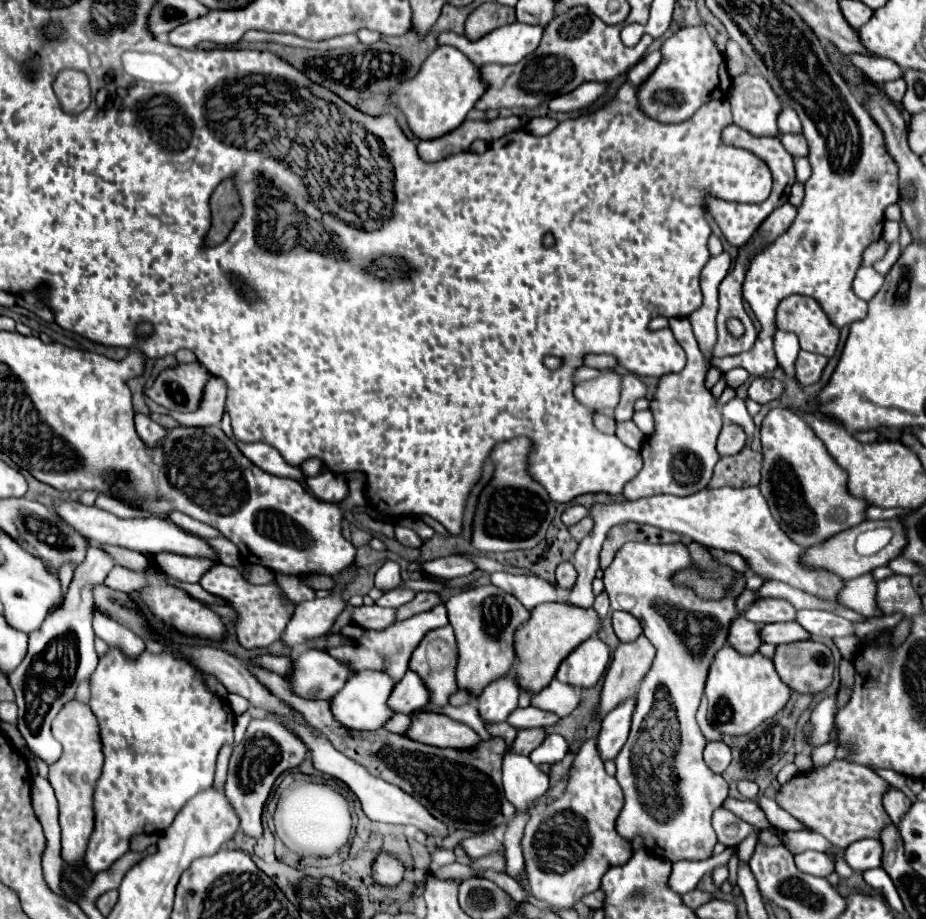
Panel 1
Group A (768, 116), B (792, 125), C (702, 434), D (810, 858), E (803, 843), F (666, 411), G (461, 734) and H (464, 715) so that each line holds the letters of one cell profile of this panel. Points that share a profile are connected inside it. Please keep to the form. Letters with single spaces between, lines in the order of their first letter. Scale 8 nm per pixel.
A
B
C F
D
E
G
H

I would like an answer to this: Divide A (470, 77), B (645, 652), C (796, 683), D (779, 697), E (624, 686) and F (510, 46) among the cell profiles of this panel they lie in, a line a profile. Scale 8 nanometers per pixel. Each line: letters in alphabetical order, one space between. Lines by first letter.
A
B E
C
D
F

